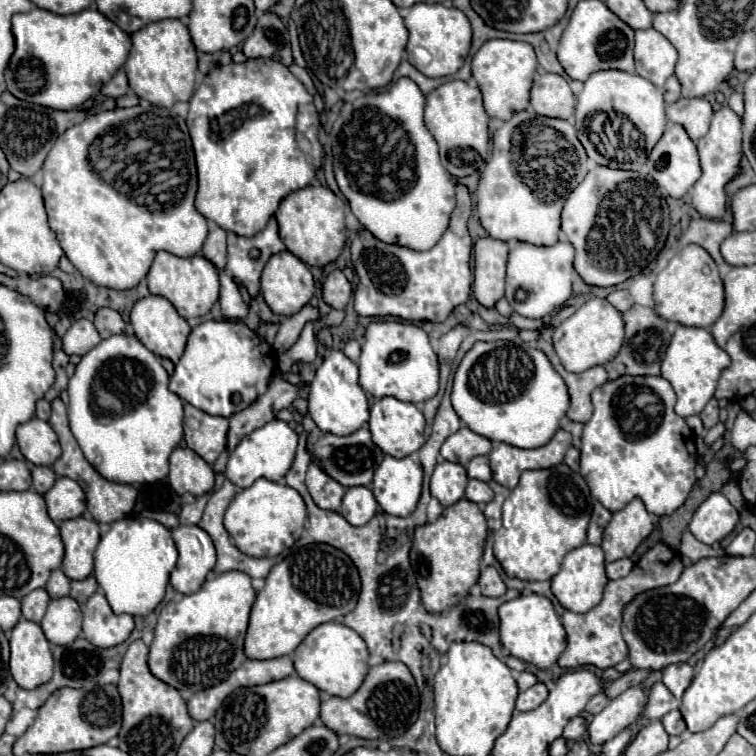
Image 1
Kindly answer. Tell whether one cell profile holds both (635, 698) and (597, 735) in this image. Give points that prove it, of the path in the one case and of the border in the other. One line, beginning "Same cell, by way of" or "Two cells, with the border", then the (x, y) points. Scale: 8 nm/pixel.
Same cell, by way of (617, 717)

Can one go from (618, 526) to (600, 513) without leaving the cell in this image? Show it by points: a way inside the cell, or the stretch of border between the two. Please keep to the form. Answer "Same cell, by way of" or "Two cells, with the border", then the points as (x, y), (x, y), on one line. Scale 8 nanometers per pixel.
Two cells, with the border (600, 545), (602, 543), (602, 536), (605, 532), (605, 527), (607, 527), (607, 525), (609, 524), (609, 521), (612, 517), (612, 513)

